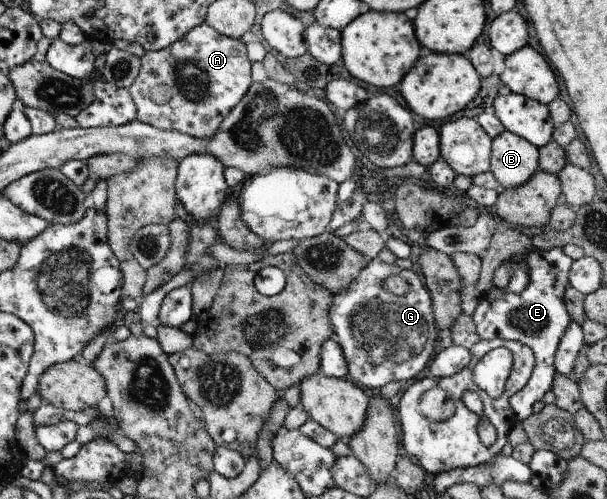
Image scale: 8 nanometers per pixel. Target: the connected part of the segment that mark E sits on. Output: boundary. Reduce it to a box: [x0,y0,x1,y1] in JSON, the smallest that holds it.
[472,247,573,422]

